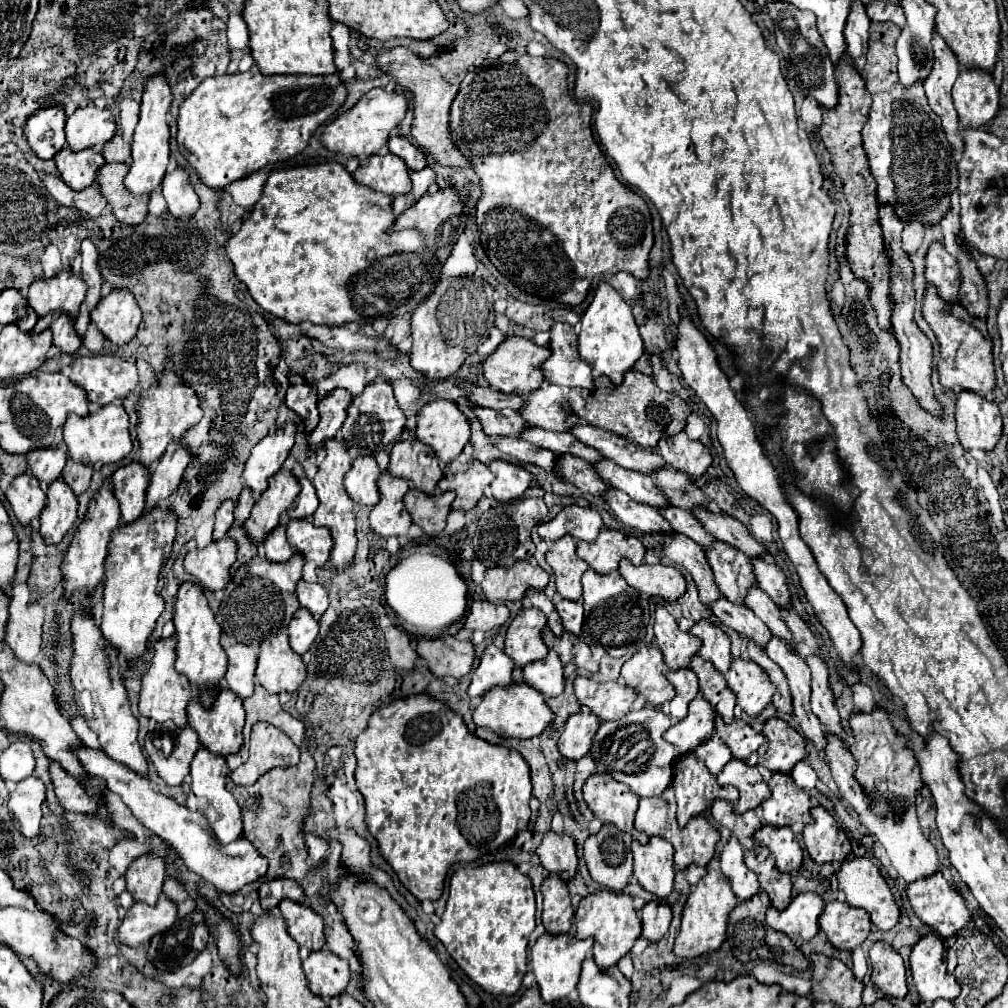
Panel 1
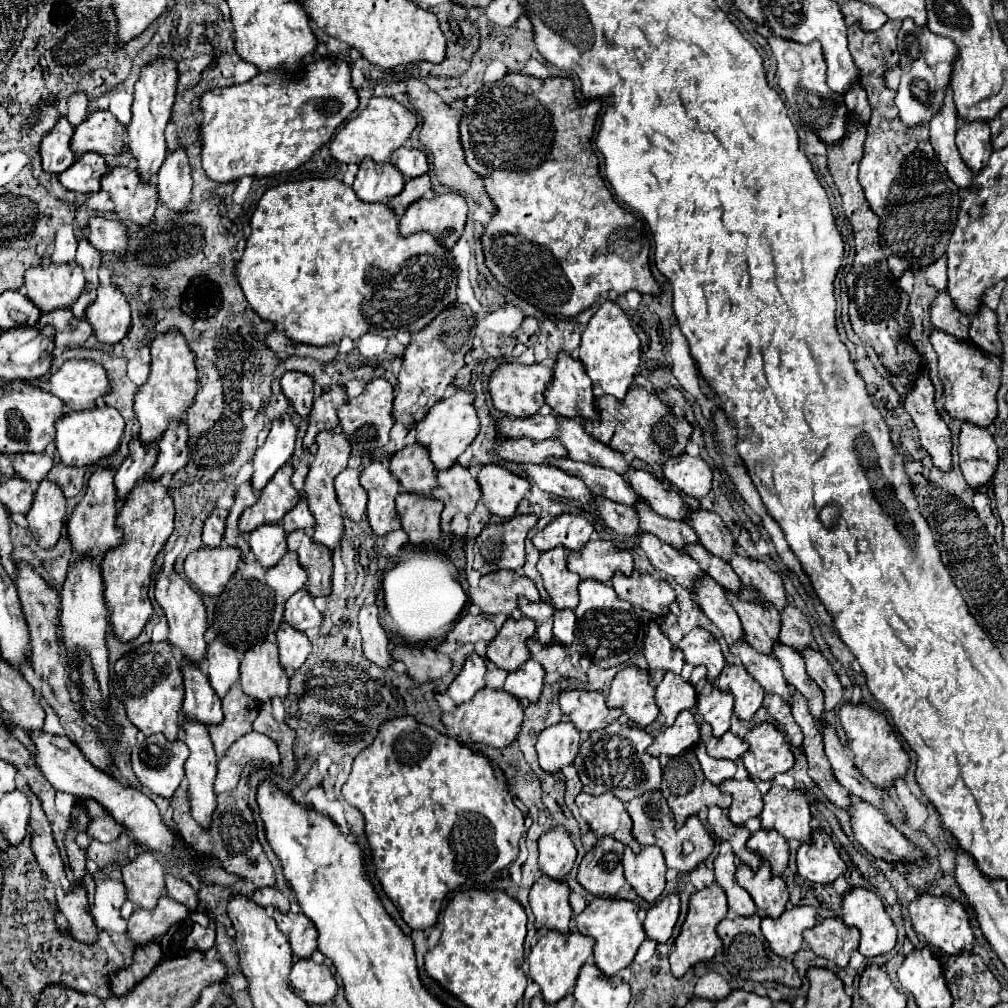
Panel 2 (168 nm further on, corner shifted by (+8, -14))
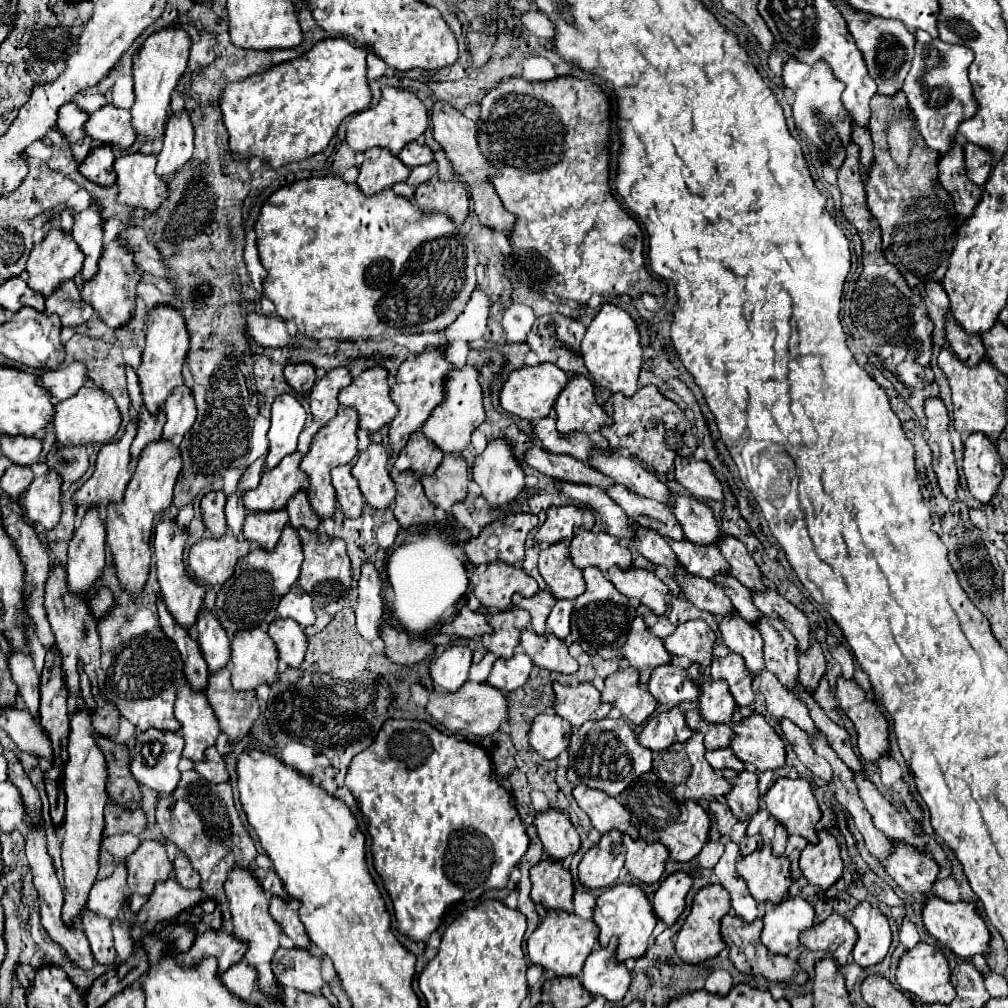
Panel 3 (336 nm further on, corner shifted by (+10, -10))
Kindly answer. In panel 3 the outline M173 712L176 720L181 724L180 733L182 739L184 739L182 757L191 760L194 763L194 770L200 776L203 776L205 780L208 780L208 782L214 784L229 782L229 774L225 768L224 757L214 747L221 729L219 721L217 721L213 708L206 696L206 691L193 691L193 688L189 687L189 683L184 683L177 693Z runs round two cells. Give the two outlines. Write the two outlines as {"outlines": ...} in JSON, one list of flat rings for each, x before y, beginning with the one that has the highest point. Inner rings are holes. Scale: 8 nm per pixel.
{"outlines":[[[184,683,177,693,173,712,176,720,181,724,180,733,182,739,184,739,182,757,191,760,193,763,204,760,204,751,214,746,221,731,219,721,217,721,213,708,206,696,206,691,193,691,193,688,189,687,189,683]],[[211,746,204,751,204,760,194,763,194,770,208,782,214,784,229,782,229,774,223,758,223,755,214,746]]]}

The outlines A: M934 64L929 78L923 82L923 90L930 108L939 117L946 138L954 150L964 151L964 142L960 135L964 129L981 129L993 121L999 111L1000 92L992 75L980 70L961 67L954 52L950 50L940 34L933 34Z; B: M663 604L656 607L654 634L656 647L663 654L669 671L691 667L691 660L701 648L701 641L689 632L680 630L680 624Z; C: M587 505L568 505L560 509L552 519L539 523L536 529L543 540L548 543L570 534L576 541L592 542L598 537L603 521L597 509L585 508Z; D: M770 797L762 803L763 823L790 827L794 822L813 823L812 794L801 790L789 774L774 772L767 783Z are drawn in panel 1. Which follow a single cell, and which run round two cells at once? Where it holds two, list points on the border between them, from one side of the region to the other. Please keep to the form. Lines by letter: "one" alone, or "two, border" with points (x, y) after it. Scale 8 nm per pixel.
A: two, border (961, 67), (951, 90), (953, 106), (961, 126)
B: one
C: one
D: one

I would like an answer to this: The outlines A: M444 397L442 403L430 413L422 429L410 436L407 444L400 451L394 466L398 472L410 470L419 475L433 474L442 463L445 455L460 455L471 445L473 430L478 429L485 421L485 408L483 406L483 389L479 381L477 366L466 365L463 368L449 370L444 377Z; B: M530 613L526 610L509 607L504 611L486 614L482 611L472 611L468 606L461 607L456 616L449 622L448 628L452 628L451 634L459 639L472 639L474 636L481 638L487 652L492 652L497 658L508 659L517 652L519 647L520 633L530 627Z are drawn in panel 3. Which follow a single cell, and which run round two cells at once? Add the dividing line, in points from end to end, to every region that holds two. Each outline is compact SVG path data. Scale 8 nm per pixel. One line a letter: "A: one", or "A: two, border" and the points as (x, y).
A: two, border (420, 431), (433, 443), (445, 454)
B: two, border (488, 614), (487, 623), (491, 631), (480, 637)

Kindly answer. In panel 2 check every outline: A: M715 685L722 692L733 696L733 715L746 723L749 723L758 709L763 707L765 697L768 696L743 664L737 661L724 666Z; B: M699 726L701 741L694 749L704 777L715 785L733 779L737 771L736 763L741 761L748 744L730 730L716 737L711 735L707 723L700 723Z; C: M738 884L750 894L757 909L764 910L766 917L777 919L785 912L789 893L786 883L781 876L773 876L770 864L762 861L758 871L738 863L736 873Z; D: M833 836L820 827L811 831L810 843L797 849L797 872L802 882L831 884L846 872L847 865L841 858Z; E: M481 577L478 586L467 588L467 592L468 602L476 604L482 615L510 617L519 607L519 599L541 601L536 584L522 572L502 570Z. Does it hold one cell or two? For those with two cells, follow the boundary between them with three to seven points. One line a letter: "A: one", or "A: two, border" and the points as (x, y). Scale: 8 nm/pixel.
A: one
B: two, border (700, 741), (704, 744), (706, 752), (712, 757), (731, 759), (735, 763)
C: one
D: one
E: one

